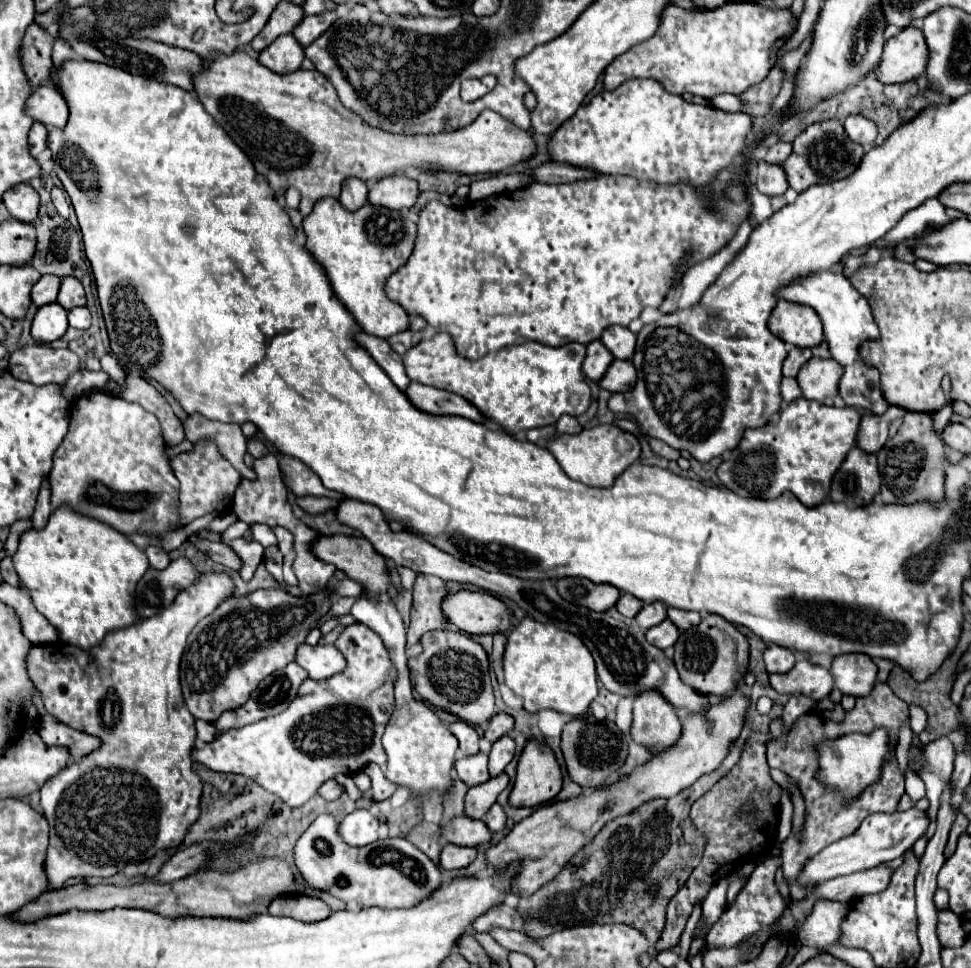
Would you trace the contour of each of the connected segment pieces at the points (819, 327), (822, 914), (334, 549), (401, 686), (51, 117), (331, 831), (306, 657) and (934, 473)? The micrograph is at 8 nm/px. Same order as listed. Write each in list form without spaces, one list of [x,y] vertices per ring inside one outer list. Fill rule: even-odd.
[[[779,300],[769,316],[769,330],[787,344],[799,348],[819,346],[823,340],[823,324],[809,306]]]
[[[817,900],[817,904],[813,904],[813,912],[807,916],[805,924],[799,928],[799,940],[805,946],[815,946],[815,948],[827,948],[831,944],[839,942],[841,936],[841,920],[847,916],[849,904],[841,904],[839,900]]]
[[[333,534],[333,536],[319,536],[315,542],[311,542],[311,552],[327,562],[333,564],[337,570],[345,572],[351,580],[361,582],[365,586],[365,594],[381,594],[385,590],[391,592],[391,582],[389,582],[389,574],[385,568],[385,560],[373,552],[373,546],[369,544],[369,540],[365,540],[363,536],[345,536],[345,534]]]
[[[407,674],[399,676],[395,684],[395,706],[397,710],[393,712],[383,734],[383,746],[387,752],[387,780],[405,786],[415,794],[429,794],[431,790],[445,794],[451,786],[457,738],[427,704],[413,698]]]
[[[43,84],[35,88],[25,102],[25,114],[33,116],[35,122],[45,124],[47,128],[63,128],[67,122],[67,104],[53,84]]]
[[[321,814],[295,844],[295,864],[301,872],[301,876],[311,886],[321,888],[323,892],[327,892],[327,894],[331,894],[347,904],[355,902],[361,908],[369,908],[369,906],[411,908],[413,904],[417,904],[419,900],[425,900],[437,888],[441,888],[443,880],[441,880],[439,868],[419,848],[415,848],[405,838],[385,838],[383,844],[375,842],[375,844],[365,846],[365,848],[353,848],[341,840],[341,836],[337,834],[337,828],[339,828],[339,822],[333,816]],[[319,838],[323,838],[329,844],[327,854],[317,852],[315,840],[319,840]],[[379,850],[395,850],[403,858],[413,860],[413,866],[407,866],[407,870],[401,870],[393,864],[375,866],[373,860],[369,860],[369,858],[375,852],[379,854]]]
[[[301,644],[297,650],[297,660],[301,668],[309,672],[309,678],[313,680],[327,680],[335,676],[337,672],[343,672],[347,666],[345,656],[335,646],[309,646]]]
[[[907,412],[899,432],[887,440],[885,448],[877,454],[879,474],[881,474],[881,500],[883,504],[915,504],[943,502],[945,488],[945,452],[941,438],[933,432],[933,422],[929,414]]]

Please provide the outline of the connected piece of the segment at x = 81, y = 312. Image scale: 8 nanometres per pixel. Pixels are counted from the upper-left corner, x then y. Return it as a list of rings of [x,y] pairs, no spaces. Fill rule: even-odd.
[[[71,308],[69,310],[69,326],[77,328],[77,330],[87,330],[91,326],[91,314],[89,310],[83,308]]]

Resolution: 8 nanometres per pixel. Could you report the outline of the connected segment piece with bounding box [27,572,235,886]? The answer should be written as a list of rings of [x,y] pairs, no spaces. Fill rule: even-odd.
[[[207,572],[207,574],[201,574],[201,580],[197,580],[197,584],[191,584],[189,588],[185,588],[185,592],[179,592],[177,594],[177,600],[173,600],[173,604],[169,606],[169,608],[165,608],[165,612],[159,612],[157,616],[151,616],[149,620],[141,620],[141,622],[137,622],[137,624],[131,624],[129,628],[119,628],[117,632],[109,632],[109,636],[105,636],[105,640],[97,646],[97,648],[93,648],[93,652],[85,652],[85,650],[81,650],[81,648],[73,648],[71,644],[65,644],[65,642],[57,642],[57,644],[45,644],[45,646],[33,646],[31,650],[29,650],[29,654],[27,654],[27,672],[29,672],[29,678],[31,678],[31,682],[35,684],[35,690],[41,694],[41,698],[43,698],[43,704],[45,704],[45,710],[49,712],[49,714],[53,714],[59,722],[63,722],[63,724],[69,724],[71,728],[75,728],[75,730],[83,730],[83,732],[87,732],[87,734],[91,734],[91,736],[97,736],[97,738],[101,738],[101,748],[97,748],[97,750],[93,750],[89,756],[85,756],[85,758],[81,758],[79,762],[75,762],[75,764],[69,764],[69,768],[65,768],[65,772],[59,772],[57,776],[53,776],[53,780],[47,780],[45,782],[45,786],[41,786],[41,808],[43,808],[43,814],[45,814],[45,818],[47,818],[47,822],[49,822],[49,828],[51,828],[51,834],[49,834],[49,850],[47,850],[47,860],[45,860],[45,872],[47,872],[47,878],[49,878],[49,882],[53,884],[53,886],[61,886],[67,878],[71,878],[71,876],[85,876],[85,878],[91,878],[91,876],[113,876],[113,874],[117,874],[117,872],[121,872],[123,870],[123,866],[127,866],[127,864],[139,864],[139,862],[145,862],[145,860],[149,860],[149,858],[153,858],[159,850],[169,850],[169,848],[177,848],[183,840],[185,840],[185,832],[189,830],[189,826],[191,824],[195,824],[195,820],[199,818],[199,802],[201,802],[201,778],[193,772],[193,760],[191,760],[191,752],[193,752],[193,746],[195,746],[195,736],[197,736],[197,732],[195,732],[195,720],[191,720],[191,716],[189,716],[189,710],[185,708],[185,704],[183,704],[183,696],[181,696],[181,686],[179,686],[179,662],[181,662],[181,656],[183,656],[183,648],[185,648],[185,640],[187,640],[187,636],[189,636],[189,632],[197,626],[197,622],[199,620],[203,620],[205,616],[209,616],[227,596],[231,596],[233,594],[233,590],[235,590],[235,584],[233,584],[233,580],[225,574],[225,572]],[[103,770],[119,770],[119,774],[121,776],[107,776],[107,772],[103,772]]]

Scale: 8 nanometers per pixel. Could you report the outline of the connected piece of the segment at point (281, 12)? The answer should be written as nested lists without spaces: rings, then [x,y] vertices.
[[[281,2],[269,22],[265,24],[265,28],[255,36],[255,40],[251,42],[253,50],[261,52],[263,48],[267,48],[275,38],[279,38],[281,34],[291,34],[293,28],[303,20],[303,8],[297,8],[297,4],[289,4],[289,2]]]

